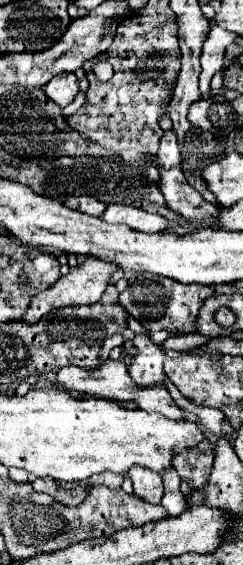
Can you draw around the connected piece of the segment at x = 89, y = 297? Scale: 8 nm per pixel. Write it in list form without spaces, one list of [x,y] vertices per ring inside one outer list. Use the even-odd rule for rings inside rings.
[[[87,256],[83,264],[71,268],[69,274],[61,276],[61,280],[47,288],[45,292],[39,292],[37,296],[33,296],[31,304],[29,304],[29,312],[25,314],[23,320],[27,322],[37,322],[41,316],[45,316],[47,312],[51,312],[53,308],[63,308],[63,306],[83,306],[83,304],[95,304],[97,300],[101,300],[107,284],[109,284],[109,278],[113,276],[113,272],[117,272],[119,266],[117,264],[111,264],[107,260],[99,260],[95,256]]]

